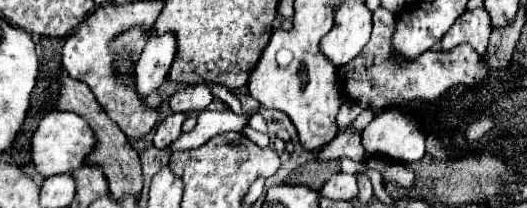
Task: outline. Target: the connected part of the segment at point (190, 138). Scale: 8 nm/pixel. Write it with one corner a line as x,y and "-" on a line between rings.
203,110
197,118
197,126
187,132
181,134
173,144
171,150
189,150
189,148
199,148
203,146
207,140
211,140
217,134
223,132
241,132
243,126
247,126
247,120
253,114
235,114
235,112
213,112
213,110

